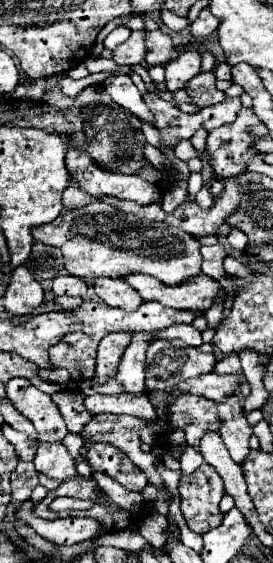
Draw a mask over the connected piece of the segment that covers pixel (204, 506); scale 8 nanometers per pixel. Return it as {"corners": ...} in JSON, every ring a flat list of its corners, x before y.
{"corners":[[203,464,193,474,181,476,179,492,181,514,189,530,205,534,221,524,223,512,219,510,219,502,225,494,225,488,223,480,211,466]]}

